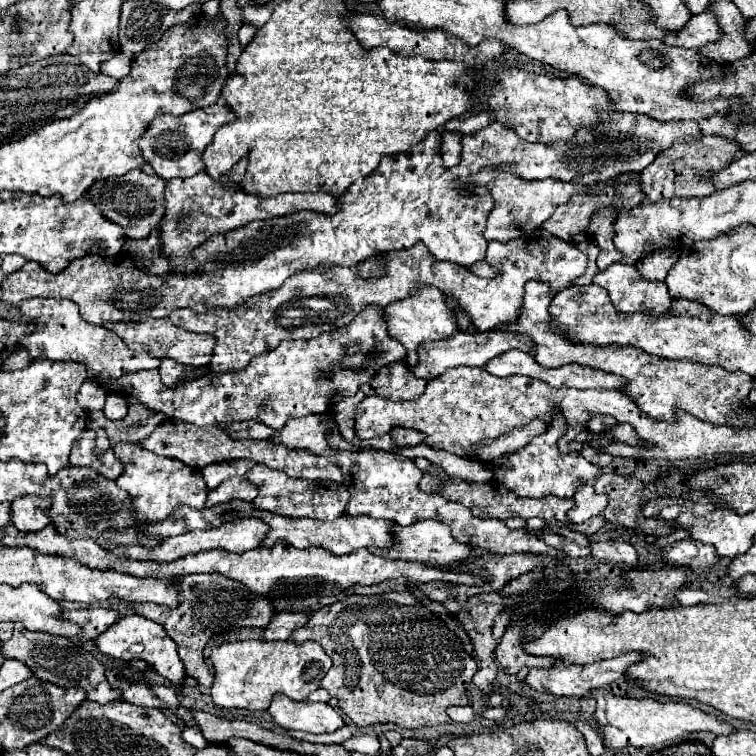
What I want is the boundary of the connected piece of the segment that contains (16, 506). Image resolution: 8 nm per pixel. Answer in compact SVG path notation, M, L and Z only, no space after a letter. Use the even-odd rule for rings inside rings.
M39 496L15 498L15 502L11 504L13 524L19 530L41 530L47 524L51 524L47 510L49 510L49 498L39 498Z

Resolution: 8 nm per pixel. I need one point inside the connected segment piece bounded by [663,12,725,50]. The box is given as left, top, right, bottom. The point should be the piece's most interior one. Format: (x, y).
(703, 29)

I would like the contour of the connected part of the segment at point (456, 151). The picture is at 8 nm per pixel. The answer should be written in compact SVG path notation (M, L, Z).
M441 132L441 158L443 158L443 170L451 170L461 162L461 138L459 132Z

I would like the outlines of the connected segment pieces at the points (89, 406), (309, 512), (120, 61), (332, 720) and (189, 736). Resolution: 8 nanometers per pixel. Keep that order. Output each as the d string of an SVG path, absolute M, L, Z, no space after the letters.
M91 380L83 382L81 390L77 392L77 404L87 412L101 410L105 404L105 398L107 398L107 392L103 390L103 386L99 386L97 382L91 382Z
M255 464L245 478L257 486L259 494L251 502L255 508L271 510L273 514L281 516L295 516L295 518L317 518L317 520L335 520L345 512L345 506L349 502L349 490L343 484L337 482L319 482L319 480L305 480L305 478L291 478L283 470L271 470L267 466Z
M117 52L113 58L109 58L101 64L101 72L105 72L105 74L119 80L129 72L129 64L131 64L131 60L123 52Z
M277 694L273 698L267 712L273 722L285 730L303 730L311 734L335 732L345 724L341 714L329 704L311 704L307 700L295 702L283 694Z
M187 726L187 728L183 730L183 738L185 738L189 744L197 746L199 750L207 746L207 740L203 738L203 734L201 734L201 730L199 730L197 726Z

